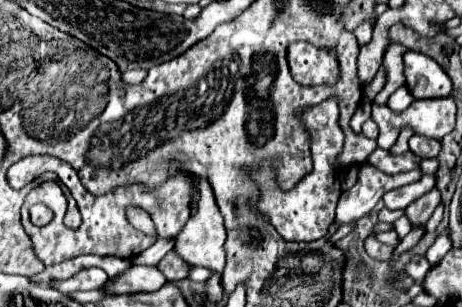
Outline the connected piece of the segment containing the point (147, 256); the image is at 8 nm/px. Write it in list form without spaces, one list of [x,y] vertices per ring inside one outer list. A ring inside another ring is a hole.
[[[158,239],[152,247],[142,251],[136,259],[132,259],[132,265],[158,265],[158,261],[174,247],[174,239]]]

